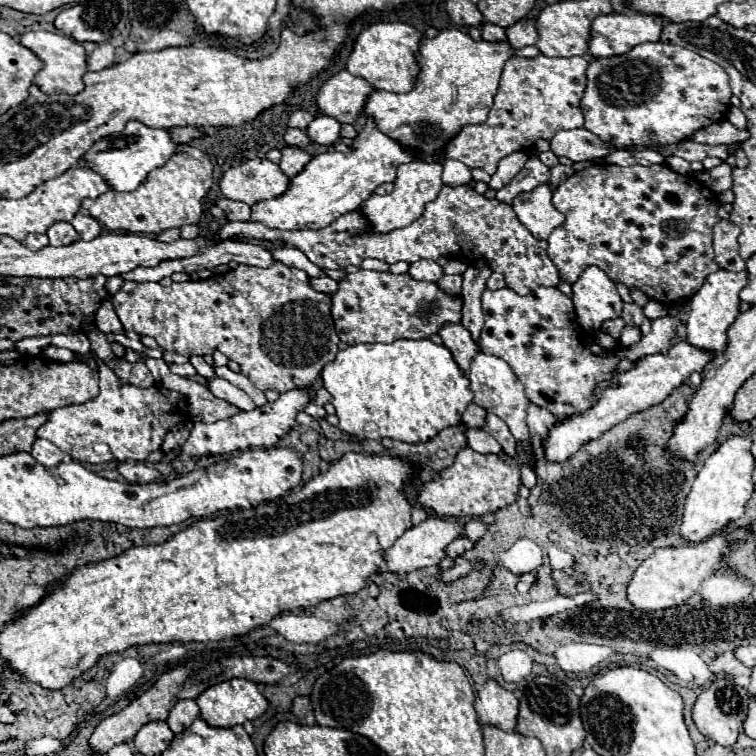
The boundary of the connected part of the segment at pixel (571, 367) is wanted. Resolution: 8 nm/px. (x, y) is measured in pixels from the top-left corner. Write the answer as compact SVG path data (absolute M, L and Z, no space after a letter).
M540 286L528 296L520 296L510 288L484 290L482 308L486 324L478 340L480 350L484 354L506 360L508 366L516 372L518 380L524 384L528 400L548 408L556 416L572 416L582 408L590 408L592 396L596 396L596 386L614 380L622 358L630 358L630 362L636 364L646 356L668 352L680 324L674 316L662 316L652 320L652 332L642 336L640 342L628 348L620 344L614 348L604 348L596 342L594 336L584 334L576 320L570 296L558 288Z

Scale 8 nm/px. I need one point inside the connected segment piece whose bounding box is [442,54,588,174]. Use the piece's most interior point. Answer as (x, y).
(538, 97)

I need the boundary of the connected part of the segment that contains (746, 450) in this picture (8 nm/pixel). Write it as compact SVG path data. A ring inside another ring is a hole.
M730 436L726 442L718 446L718 450L712 456L706 458L684 504L680 534L686 540L702 542L718 534L722 528L726 528L728 522L744 516L744 506L754 492L754 484L752 484L754 460L752 460L750 446L752 440L748 436Z

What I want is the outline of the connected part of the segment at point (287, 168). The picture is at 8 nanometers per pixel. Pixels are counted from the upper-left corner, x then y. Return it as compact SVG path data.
M286 146L282 150L282 160L280 160L280 168L288 178L294 178L296 174L300 174L304 170L304 166L308 164L308 160L312 160L312 154L308 154L302 148L292 148Z

